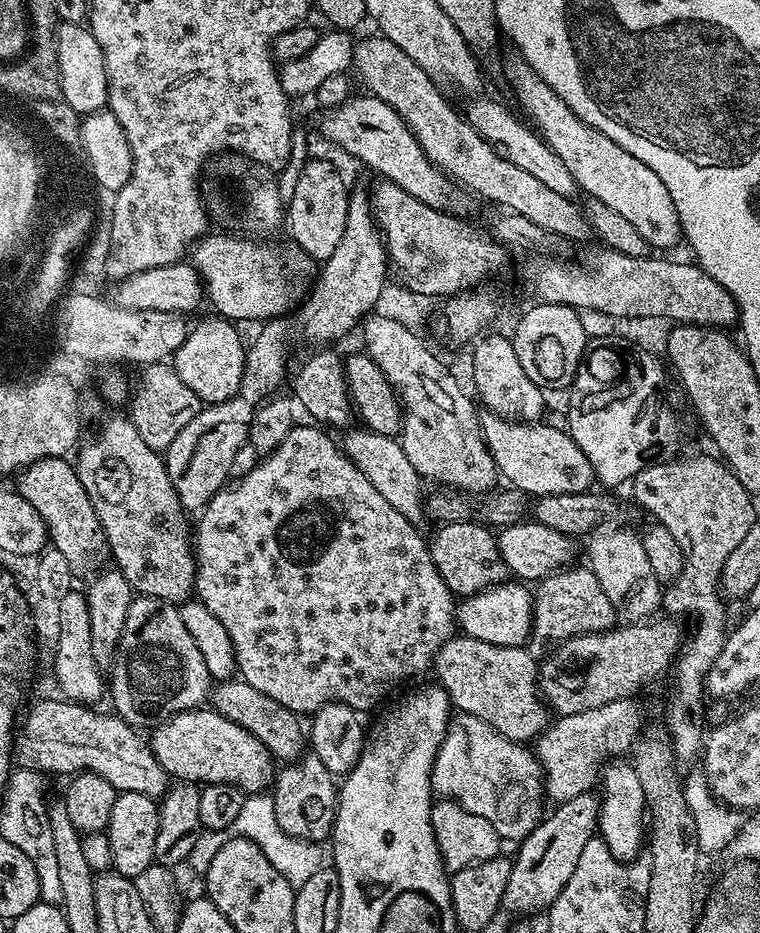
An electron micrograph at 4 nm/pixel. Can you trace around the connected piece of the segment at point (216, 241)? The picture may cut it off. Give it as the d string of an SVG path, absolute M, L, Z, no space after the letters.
M205 234L196 241L190 252L190 262L200 275L204 296L207 303L208 300L212 303L211 311L215 315L233 322L267 322L283 317L297 307L309 283L310 257L305 252L295 246L287 249L276 244L259 244L244 236L212 235Z

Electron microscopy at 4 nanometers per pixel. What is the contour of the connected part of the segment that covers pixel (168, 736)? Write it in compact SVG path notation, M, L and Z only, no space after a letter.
M208 706L193 708L190 712L183 712L177 716L171 716L163 724L155 725L150 732L150 743L154 758L162 767L167 769L169 775L177 781L187 782L203 786L205 784L236 784L246 794L260 794L273 783L274 780L274 757L242 726L230 722L221 712Z

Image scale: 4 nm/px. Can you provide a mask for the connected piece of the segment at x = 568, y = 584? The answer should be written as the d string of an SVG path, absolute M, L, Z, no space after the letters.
M569 566L550 574L539 581L534 588L532 602L532 634L540 648L553 642L566 641L578 635L590 635L592 632L605 632L617 627L616 607L606 598L606 590L598 583L598 578L587 566Z

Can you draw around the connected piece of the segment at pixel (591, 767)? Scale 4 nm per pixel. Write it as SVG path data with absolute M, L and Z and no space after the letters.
M632 698L622 699L582 713L560 716L536 737L534 753L544 772L544 790L549 801L578 798L578 794L593 791L601 779L606 761L631 753L641 735L640 708L635 702Z

